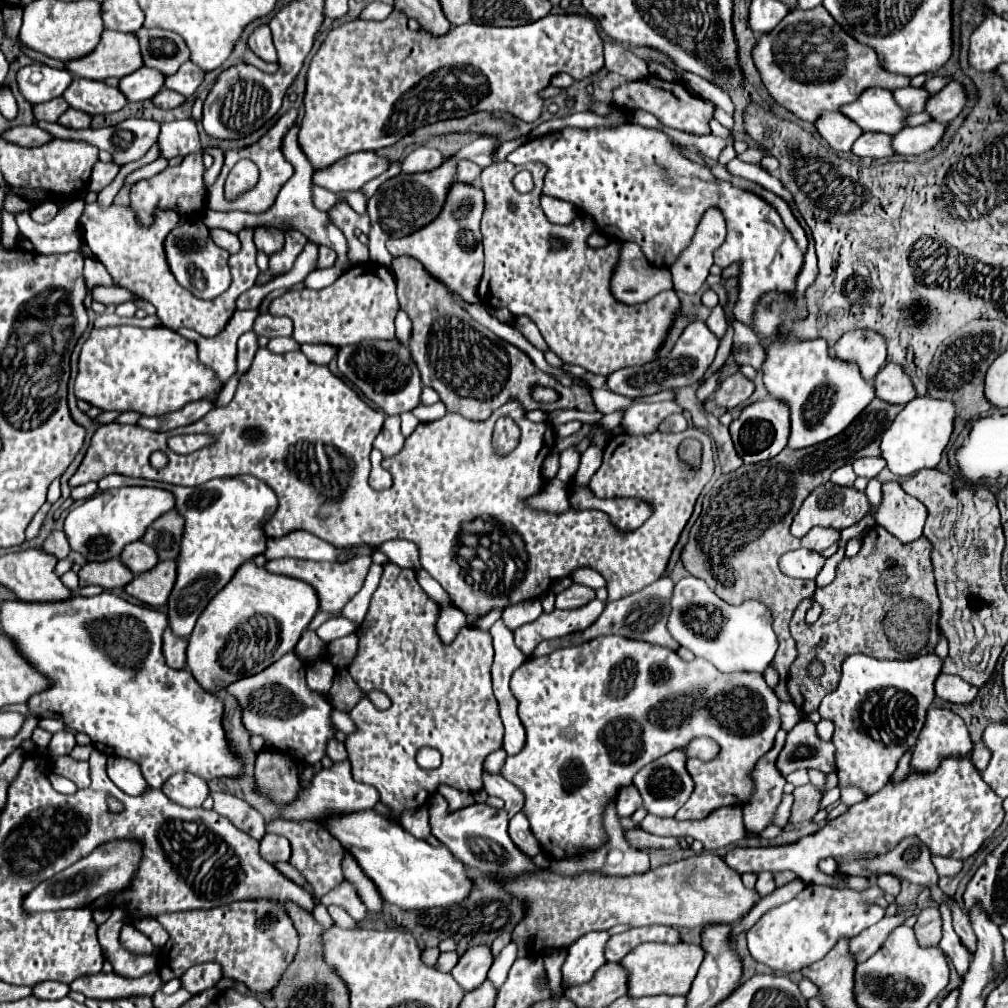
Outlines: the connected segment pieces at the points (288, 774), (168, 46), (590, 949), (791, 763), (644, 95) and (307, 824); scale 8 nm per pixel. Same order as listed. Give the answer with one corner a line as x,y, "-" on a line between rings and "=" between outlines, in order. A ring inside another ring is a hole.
264,749
256,757
256,785
260,793
276,803
294,801
298,793
296,763
276,749
=
142,27
136,31
136,37
140,39
144,65
160,69
164,75
174,75
190,59
186,41
174,31
=
608,931
586,933
568,949
568,959
562,967
562,975
568,985
590,981
590,975
594,975
594,971
606,963
604,947
608,939
=
804,717
786,735
786,745
778,757
778,769
788,775
796,769
814,767
822,773
834,773
834,745
822,741
816,733
816,725
=
650,75
646,79
638,79
630,85
622,85
620,89
616,89
614,91
614,103
624,113
632,113
634,109
644,109
644,111
656,115
666,127
674,127
674,129
682,129
682,131
698,133
698,135
708,135
710,133
708,121
712,119
714,105
706,99
692,97
686,91
686,87
680,85
680,83
670,83
670,81
664,81
660,77
=
276,819
276,821
266,825
266,831
284,835
290,841
290,845
292,845
290,863
312,883
316,897
324,897
330,889
334,889
338,883
344,881
344,875
342,875
342,859
344,859
342,845
338,845
338,841
334,841
334,837
330,837
330,833
326,833
326,829
322,829
322,825
318,825
316,821

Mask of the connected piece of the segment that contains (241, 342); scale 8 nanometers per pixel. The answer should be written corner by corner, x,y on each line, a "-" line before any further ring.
254,331
244,333
238,340
238,373
240,375
252,365
256,351
258,351
258,337
256,337
256,333

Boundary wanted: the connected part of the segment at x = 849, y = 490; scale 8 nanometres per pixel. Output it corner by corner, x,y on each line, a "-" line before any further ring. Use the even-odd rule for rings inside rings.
832,481
816,487
806,501
802,503
800,511
796,513
794,521
792,521
792,535
794,537
804,537
812,527
832,527
832,529
846,529
854,523
858,523
862,517
866,517
866,513
872,513
872,505
866,497
866,493
856,491
854,487
838,487

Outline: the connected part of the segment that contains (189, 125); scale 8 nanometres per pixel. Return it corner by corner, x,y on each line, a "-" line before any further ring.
192,119
170,121
170,125
160,127
158,149
160,149
160,157
164,159
172,159
176,155
184,157
186,153
202,151
200,141
198,141
198,131

